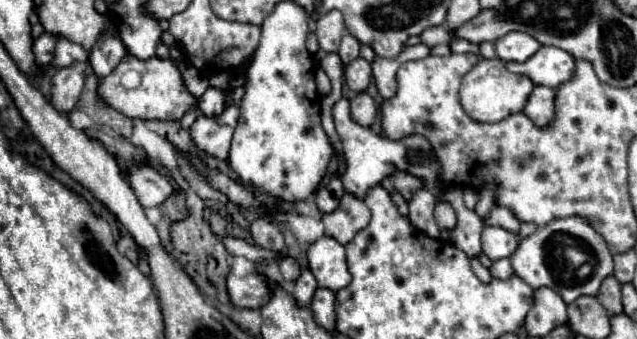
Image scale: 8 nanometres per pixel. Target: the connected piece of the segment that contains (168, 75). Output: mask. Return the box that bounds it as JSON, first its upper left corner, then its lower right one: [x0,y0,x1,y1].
[97,55,197,119]

